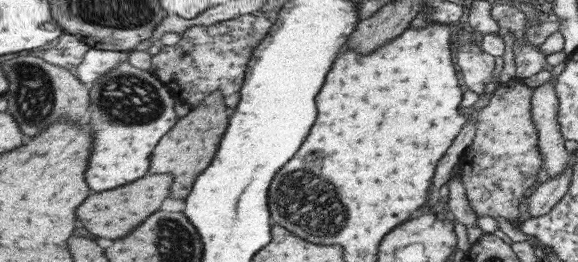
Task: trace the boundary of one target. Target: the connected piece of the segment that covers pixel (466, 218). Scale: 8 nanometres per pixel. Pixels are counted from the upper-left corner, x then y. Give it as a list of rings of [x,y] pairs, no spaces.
[[[452,175],[447,182],[448,185],[448,209],[451,211],[457,223],[462,223],[466,227],[466,237],[470,244],[480,239],[483,232],[476,224],[476,216],[472,211],[467,198],[465,197],[465,190],[460,181],[459,175]]]

